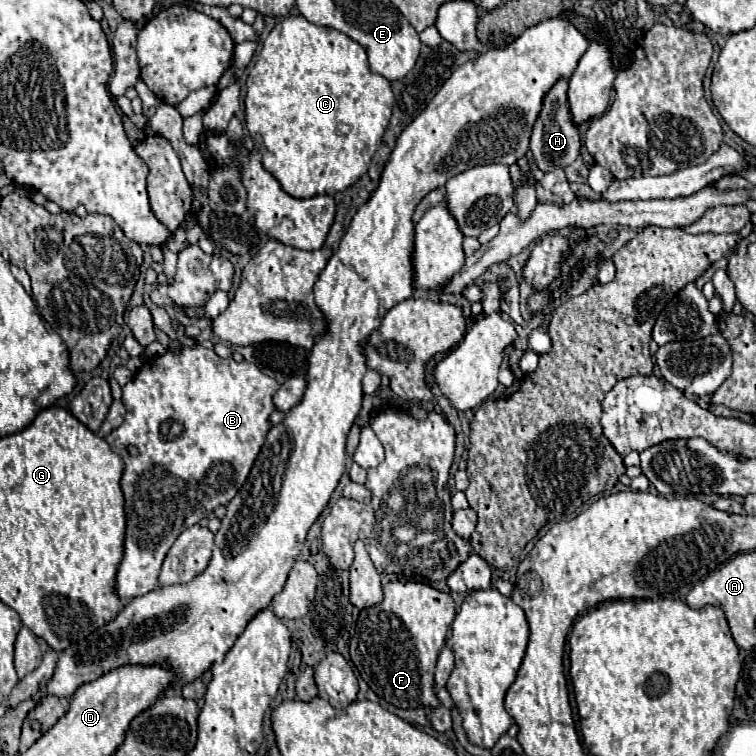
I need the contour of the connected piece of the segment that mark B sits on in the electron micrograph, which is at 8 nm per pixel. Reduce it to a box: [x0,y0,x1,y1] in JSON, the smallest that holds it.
[105,343,279,599]

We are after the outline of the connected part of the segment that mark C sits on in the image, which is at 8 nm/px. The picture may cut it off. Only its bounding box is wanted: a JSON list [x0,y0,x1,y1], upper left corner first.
[245,15,395,199]

